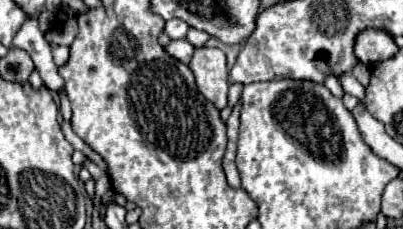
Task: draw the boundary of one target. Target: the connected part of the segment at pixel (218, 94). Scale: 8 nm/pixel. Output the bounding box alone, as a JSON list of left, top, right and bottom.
[189,48,227,110]

